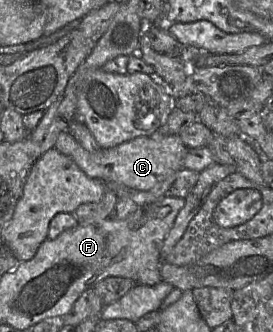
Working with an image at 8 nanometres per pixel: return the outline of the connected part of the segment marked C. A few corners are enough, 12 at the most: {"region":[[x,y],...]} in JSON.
{"region":[[70,131],[55,147],[89,177],[147,191],[183,168],[179,135],[88,152]]}

